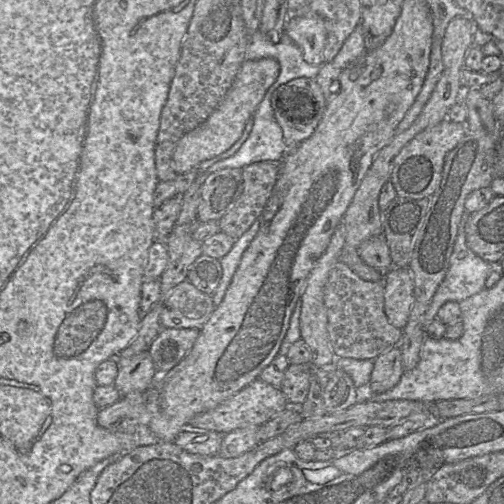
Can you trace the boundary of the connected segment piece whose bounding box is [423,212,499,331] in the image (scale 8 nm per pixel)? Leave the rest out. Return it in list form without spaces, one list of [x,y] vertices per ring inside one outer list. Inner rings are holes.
[[[466,212],[459,224],[457,237],[454,243],[452,255],[450,257],[449,268],[445,278],[435,292],[428,310],[423,317],[423,327],[426,331],[428,325],[437,317],[439,309],[448,301],[461,302],[474,294],[479,293],[485,288],[487,277],[489,276],[495,265],[491,264],[475,254],[467,245],[465,226],[468,218]]]

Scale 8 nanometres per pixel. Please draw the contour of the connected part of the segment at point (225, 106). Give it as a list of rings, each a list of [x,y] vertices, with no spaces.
[[[273,58],[259,60],[244,60],[225,97],[198,127],[186,133],[176,144],[172,155],[173,169],[177,174],[183,174],[203,161],[212,159],[230,148],[241,136],[245,125],[263,99],[266,91],[275,82],[280,71],[280,65]]]

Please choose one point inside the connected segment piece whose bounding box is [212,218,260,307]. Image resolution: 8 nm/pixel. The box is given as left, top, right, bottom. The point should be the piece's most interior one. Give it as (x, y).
(230, 262)

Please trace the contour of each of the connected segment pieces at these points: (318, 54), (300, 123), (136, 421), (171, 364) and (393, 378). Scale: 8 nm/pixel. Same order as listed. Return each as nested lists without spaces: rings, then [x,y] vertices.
[[[308,14],[287,19],[284,32],[301,49],[306,62],[315,65],[323,63],[327,31],[322,17]]]
[[[299,77],[281,84],[273,92],[271,106],[289,151],[313,134],[325,111],[326,99],[316,78]]]
[[[132,392],[100,409],[97,423],[105,429],[129,434],[133,434],[138,425],[148,426],[147,392]]]
[[[195,328],[161,330],[148,349],[156,378],[169,372],[188,354],[199,334],[200,330]]]
[[[396,345],[374,360],[374,369],[366,391],[382,393],[392,389],[404,373],[400,346]]]

